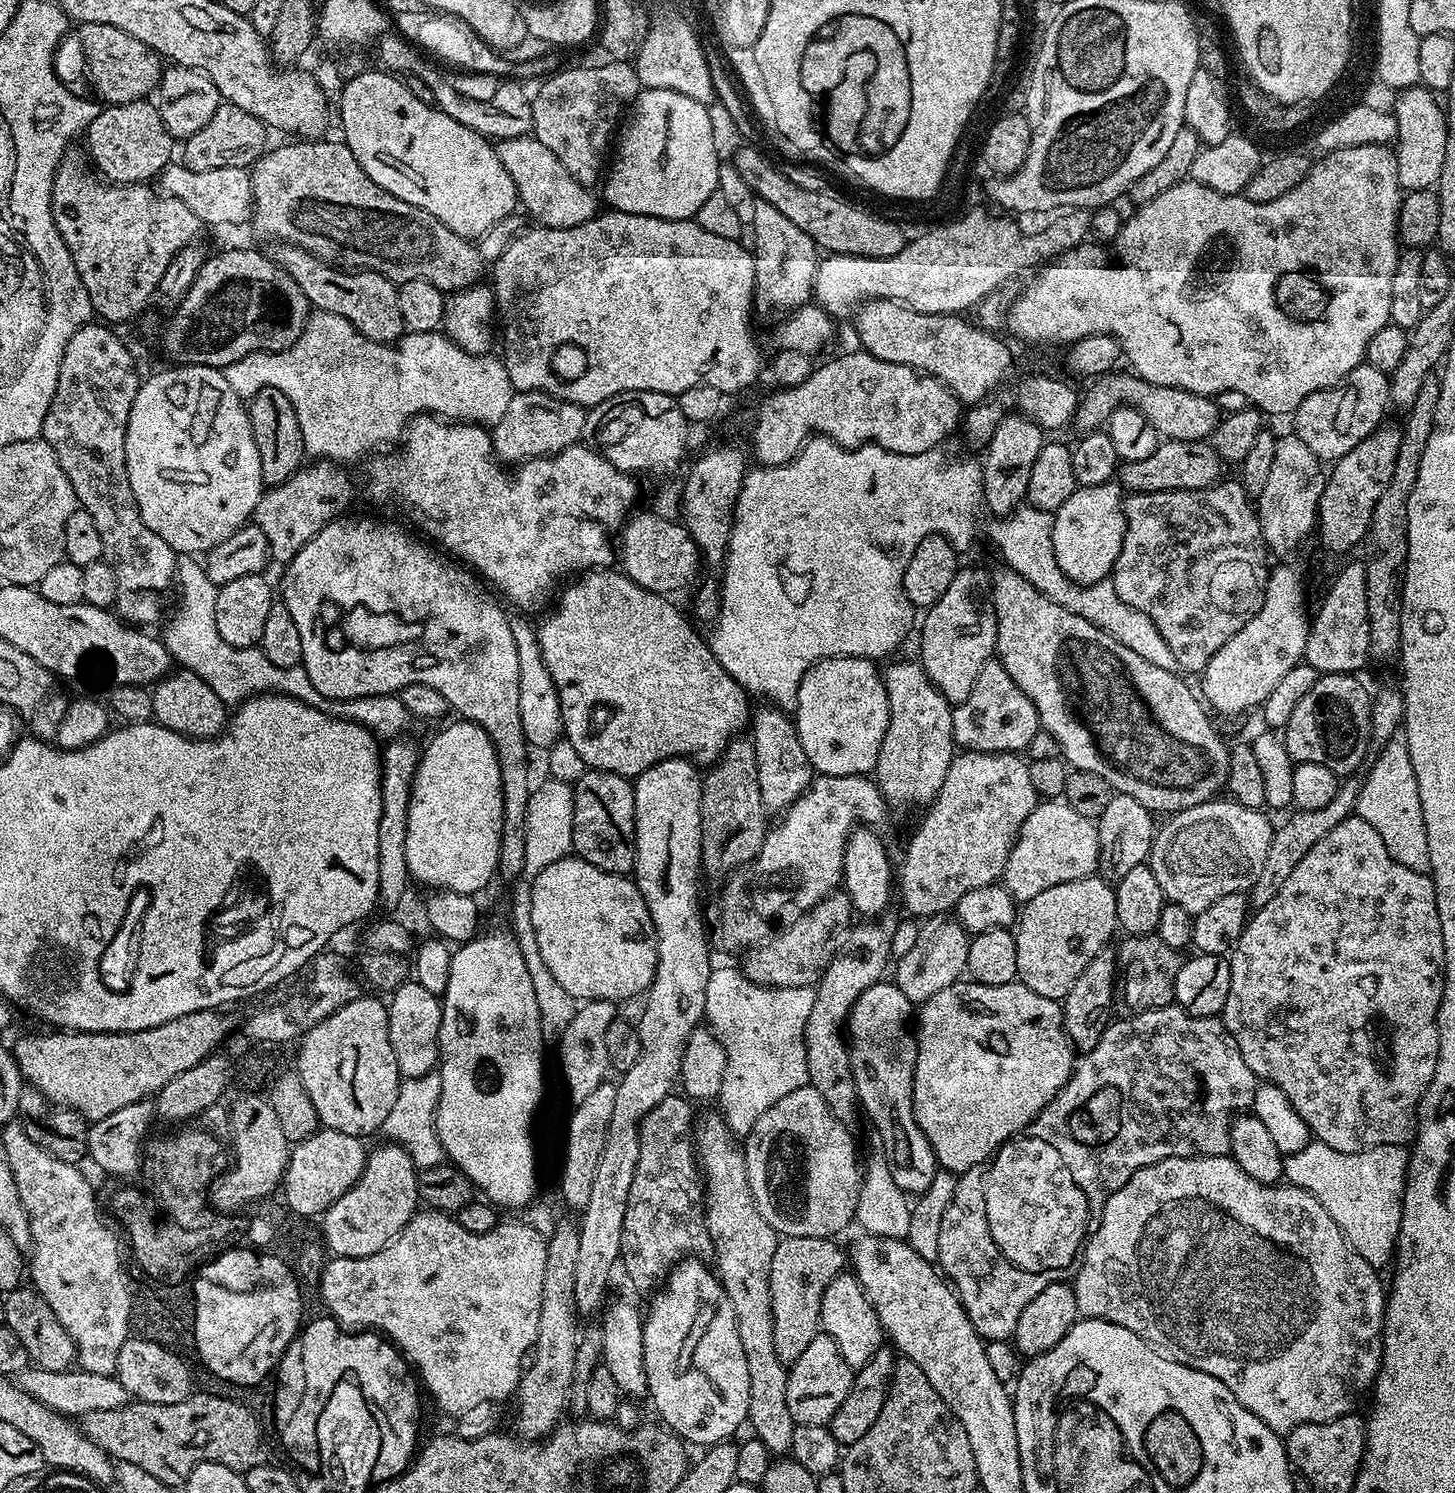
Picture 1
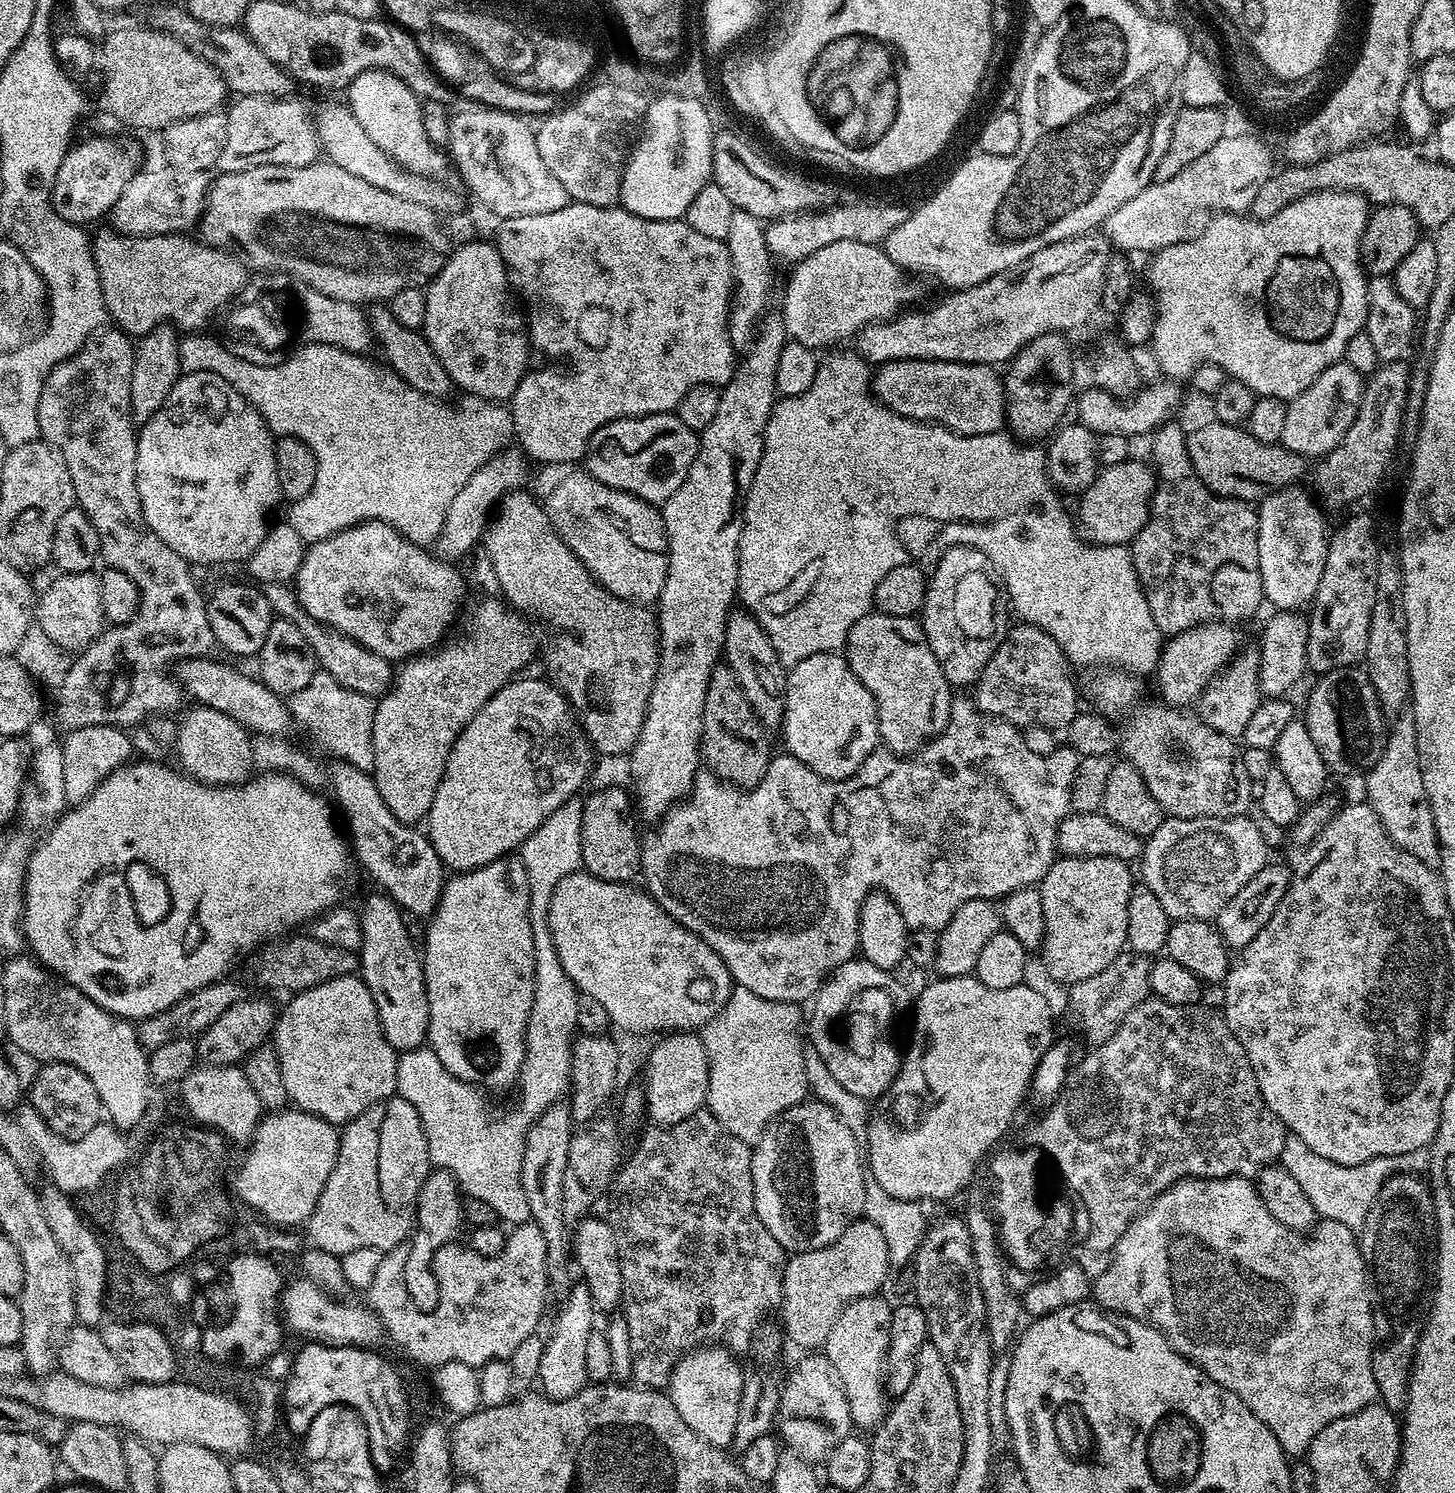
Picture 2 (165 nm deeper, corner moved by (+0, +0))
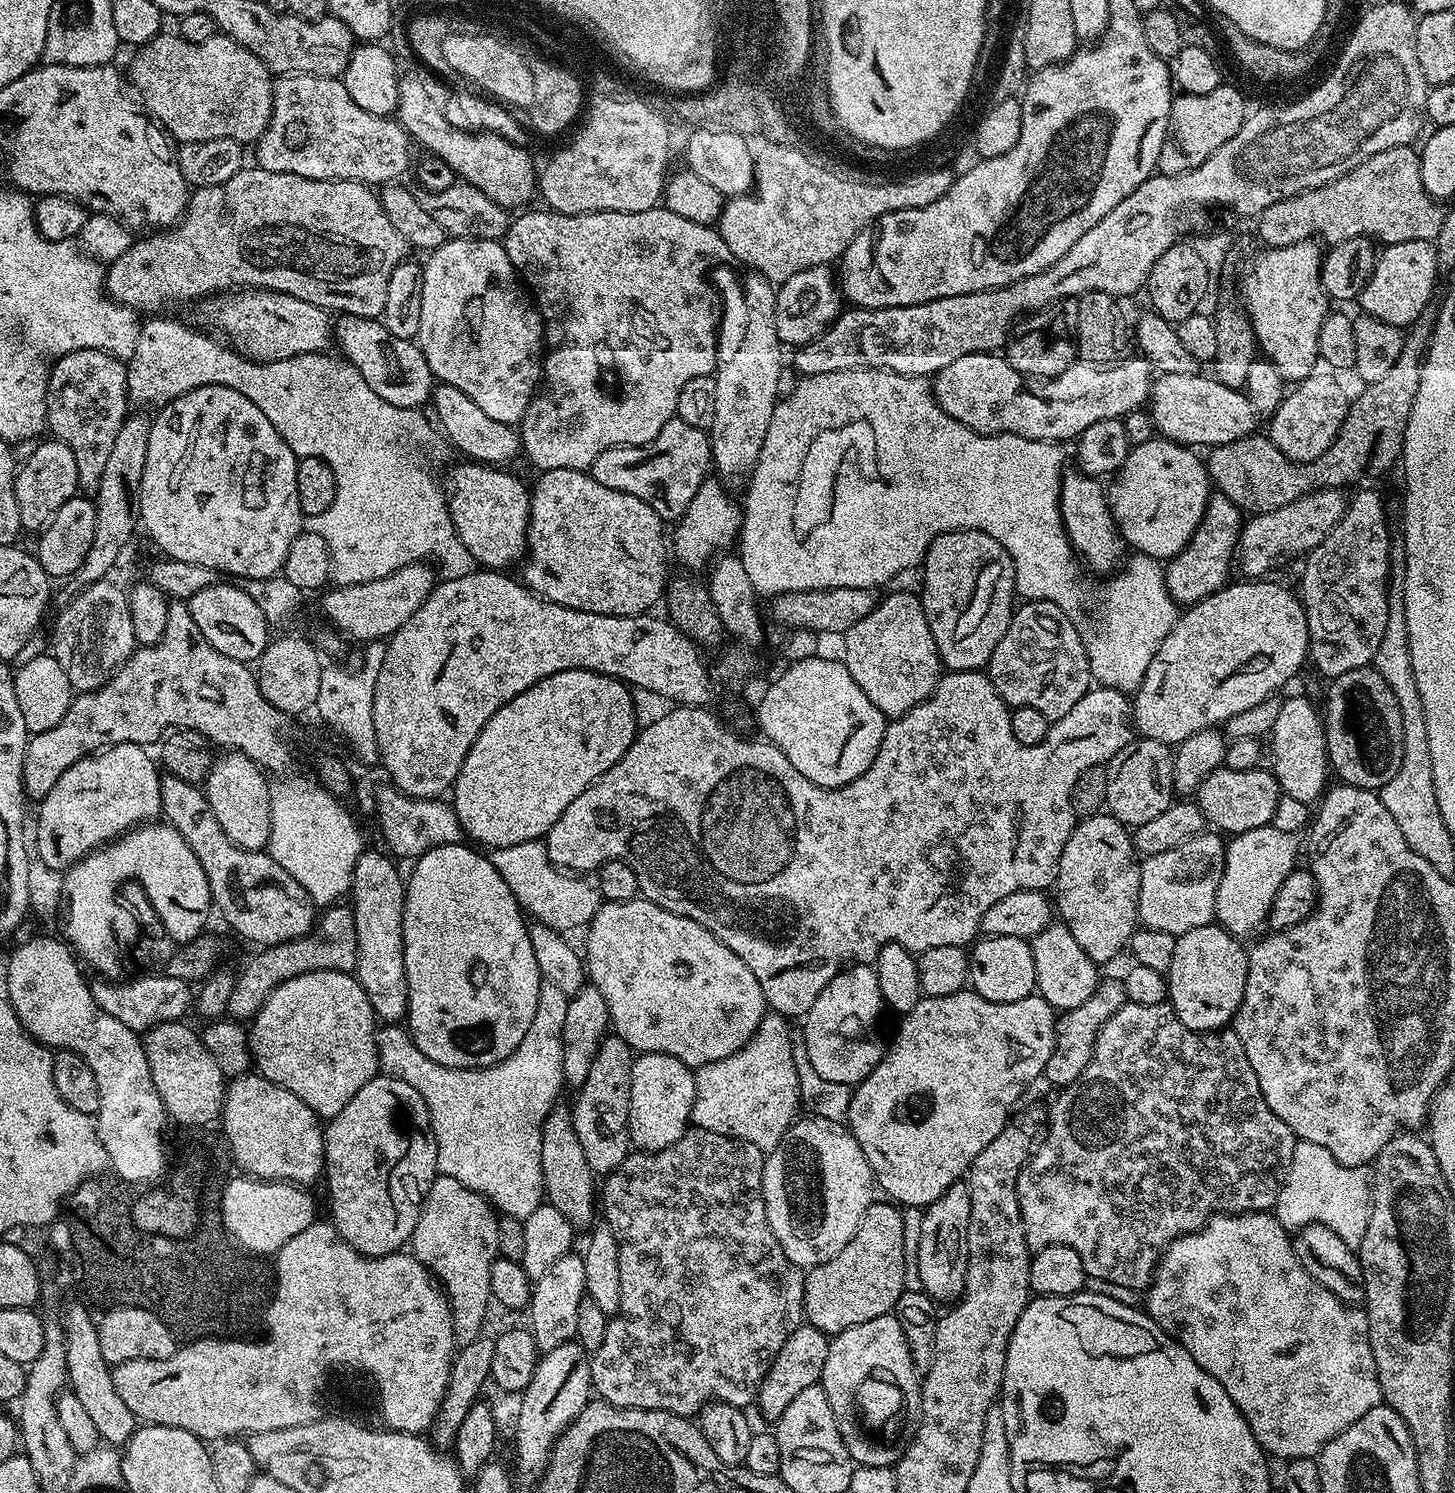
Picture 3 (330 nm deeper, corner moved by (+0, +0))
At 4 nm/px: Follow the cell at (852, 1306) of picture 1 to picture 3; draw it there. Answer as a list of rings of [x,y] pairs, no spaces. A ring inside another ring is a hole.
[[[895,1315],[870,1318],[870,1322],[858,1322],[858,1326],[850,1326],[831,1337],[820,1384],[830,1402],[830,1410],[834,1410],[836,1421],[840,1424],[840,1433],[844,1435],[848,1455],[857,1465],[892,1468],[899,1462],[906,1445],[904,1440],[900,1441],[900,1435],[903,1434],[912,1411],[914,1414],[920,1407],[921,1377],[918,1372],[916,1376],[916,1368],[917,1361],[912,1359],[906,1334]]]

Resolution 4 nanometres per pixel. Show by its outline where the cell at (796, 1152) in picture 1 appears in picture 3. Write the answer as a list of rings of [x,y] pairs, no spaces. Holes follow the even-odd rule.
[[[804,1114],[793,1120],[778,1146],[767,1153],[764,1162],[764,1209],[772,1233],[782,1246],[786,1258],[790,1258],[790,1262],[794,1262],[801,1270],[834,1258],[834,1254],[838,1254],[838,1250],[842,1250],[842,1246],[854,1238],[854,1230],[858,1230],[862,1214],[866,1214],[868,1207],[874,1203],[872,1188],[874,1192],[870,1162],[866,1162],[866,1154],[862,1154],[862,1146],[858,1146],[854,1134],[843,1123],[827,1121],[818,1116]]]

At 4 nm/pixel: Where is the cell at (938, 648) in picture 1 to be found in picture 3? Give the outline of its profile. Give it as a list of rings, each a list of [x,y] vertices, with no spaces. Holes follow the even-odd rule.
[[[964,528],[960,532],[947,532],[934,538],[922,561],[923,568],[922,603],[930,626],[930,634],[934,634],[934,642],[938,646],[941,665],[950,672],[987,669],[988,660],[994,654],[998,642],[1002,642],[1002,634],[1006,634],[1008,624],[1012,621],[1014,611],[1012,596],[1015,597],[1017,591],[1016,571],[1010,554],[1001,544],[994,542],[990,534]]]

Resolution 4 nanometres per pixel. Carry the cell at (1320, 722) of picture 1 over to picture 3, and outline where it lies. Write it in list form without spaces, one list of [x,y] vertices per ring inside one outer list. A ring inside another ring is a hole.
[[[1372,666],[1350,670],[1350,674],[1335,677],[1329,684],[1332,685],[1328,688],[1328,701],[1325,702],[1324,708],[1322,704],[1322,719],[1324,721],[1324,737],[1328,743],[1328,762],[1331,771],[1335,775],[1337,772],[1343,783],[1352,784],[1355,788],[1371,788],[1373,790],[1384,788],[1386,782],[1390,782],[1390,778],[1394,778],[1394,774],[1398,774],[1398,770],[1402,766],[1402,710],[1398,706],[1398,698],[1394,698],[1394,690],[1390,690],[1390,686],[1386,686],[1386,678],[1382,678],[1382,674],[1378,674],[1375,667]]]

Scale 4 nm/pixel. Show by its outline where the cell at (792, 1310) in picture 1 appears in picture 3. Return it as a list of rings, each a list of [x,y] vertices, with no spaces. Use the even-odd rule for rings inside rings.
[[[874,1202],[868,1207],[866,1214],[862,1214],[862,1218],[858,1222],[858,1230],[854,1230],[854,1238],[850,1238],[850,1242],[846,1242],[846,1246],[842,1246],[842,1250],[838,1250],[838,1254],[834,1254],[834,1258],[807,1269],[804,1277],[804,1320],[818,1330],[822,1330],[824,1335],[829,1338],[837,1336],[838,1333],[850,1326],[858,1326],[858,1322],[870,1322],[870,1318],[889,1315],[895,1309],[898,1298],[906,1290],[906,1284],[904,1284],[904,1220],[900,1217],[901,1209],[895,1203],[883,1203]]]

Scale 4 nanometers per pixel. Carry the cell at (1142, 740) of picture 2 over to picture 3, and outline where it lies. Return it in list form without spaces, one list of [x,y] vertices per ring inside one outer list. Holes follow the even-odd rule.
[[[1221,766],[1215,768],[1208,778],[1201,782],[1200,789],[1194,794],[1194,800],[1199,804],[1209,825],[1217,824],[1212,826],[1221,833],[1235,834],[1271,824],[1274,806],[1278,806],[1281,795],[1280,783],[1276,781],[1275,775],[1263,767],[1230,770],[1226,766]]]

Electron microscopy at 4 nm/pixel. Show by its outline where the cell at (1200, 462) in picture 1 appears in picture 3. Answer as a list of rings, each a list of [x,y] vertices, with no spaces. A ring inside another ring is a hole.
[[[1429,306],[1422,310],[1422,314],[1418,314],[1415,322],[1408,325],[1404,333],[1402,354],[1398,354],[1398,362],[1394,362],[1392,369],[1381,380],[1373,384],[1364,384],[1357,396],[1355,393],[1336,440],[1310,464],[1299,464],[1286,458],[1286,454],[1282,454],[1282,450],[1278,450],[1278,446],[1274,446],[1274,442],[1264,434],[1253,434],[1241,440],[1215,445],[1209,451],[1212,453],[1206,456],[1206,463],[1211,483],[1220,487],[1217,488],[1219,495],[1230,498],[1230,502],[1234,502],[1245,513],[1259,514],[1278,510],[1278,506],[1290,506],[1290,502],[1302,498],[1307,492],[1317,492],[1323,488],[1347,489],[1347,484],[1354,483],[1367,468],[1372,472],[1388,472],[1395,464],[1397,467],[1404,451],[1406,426],[1410,410],[1414,406],[1414,398],[1418,394],[1418,386],[1422,382],[1424,357],[1428,354],[1428,345],[1432,343],[1432,331],[1436,328],[1437,315],[1437,309]]]

